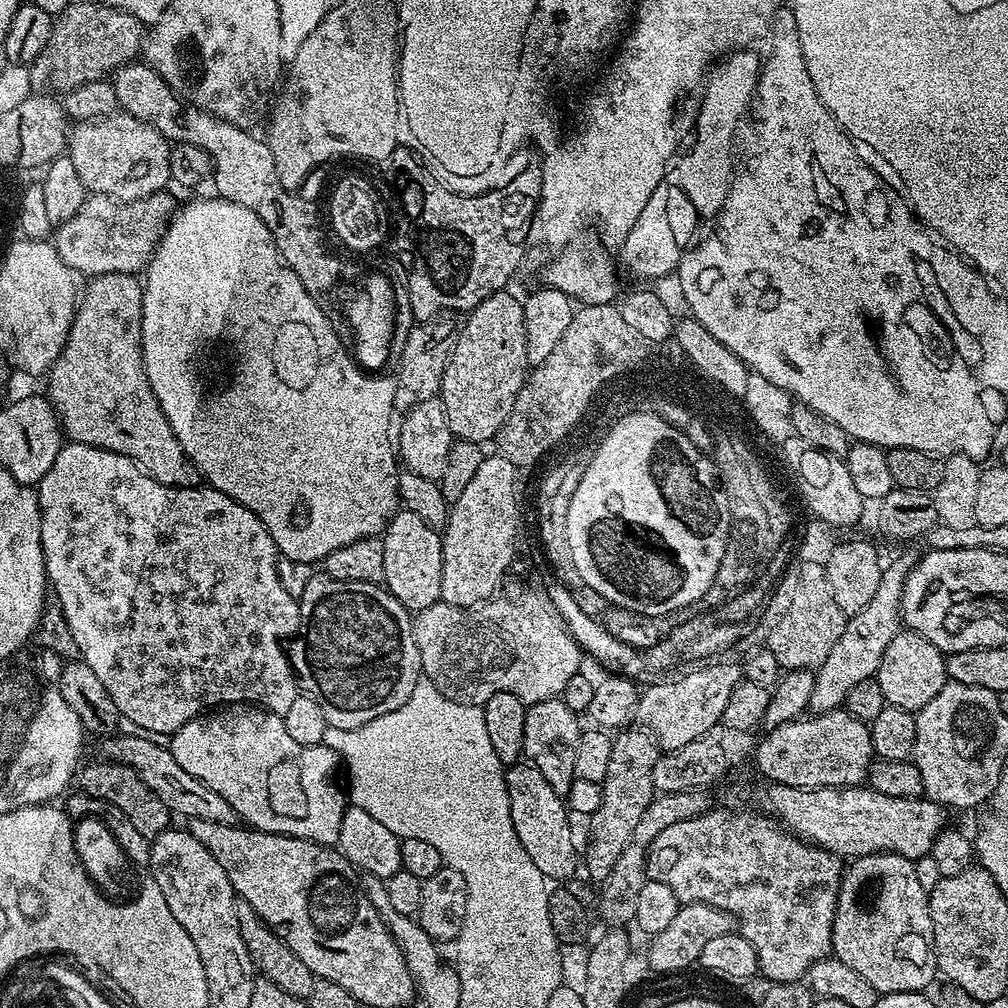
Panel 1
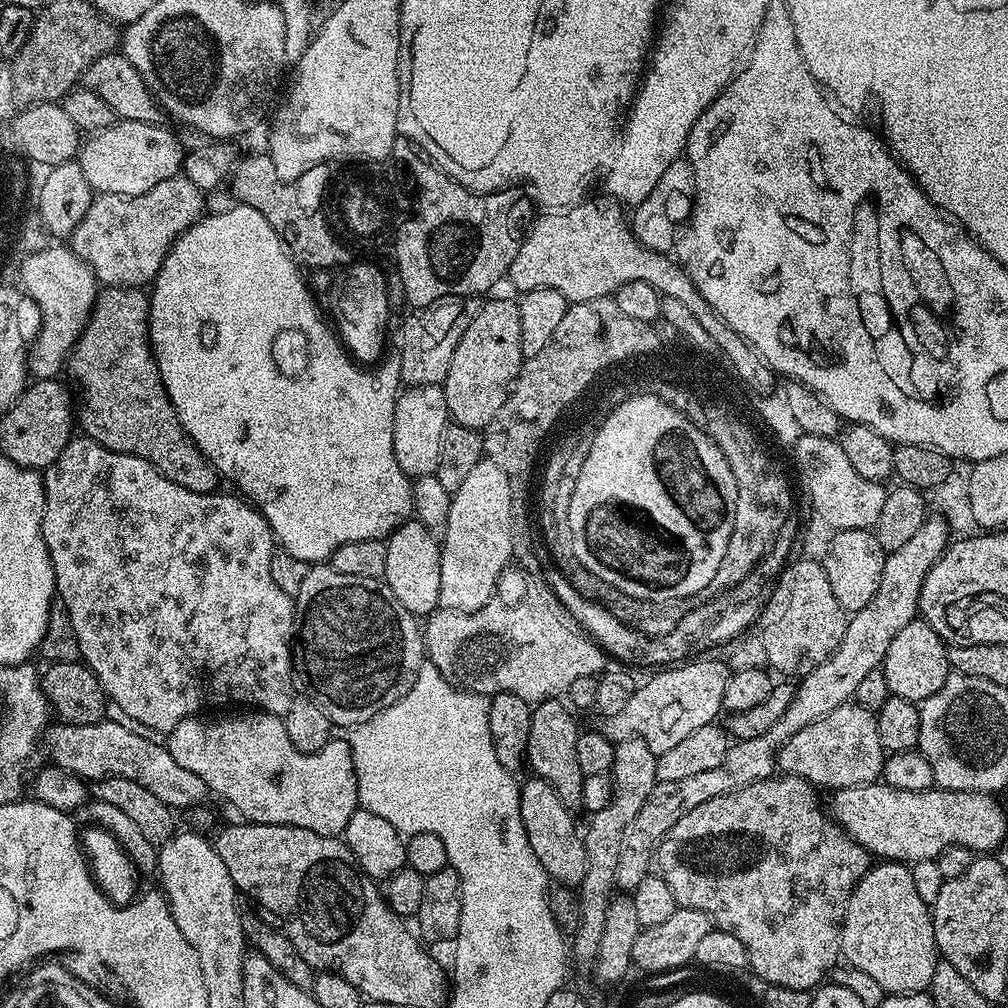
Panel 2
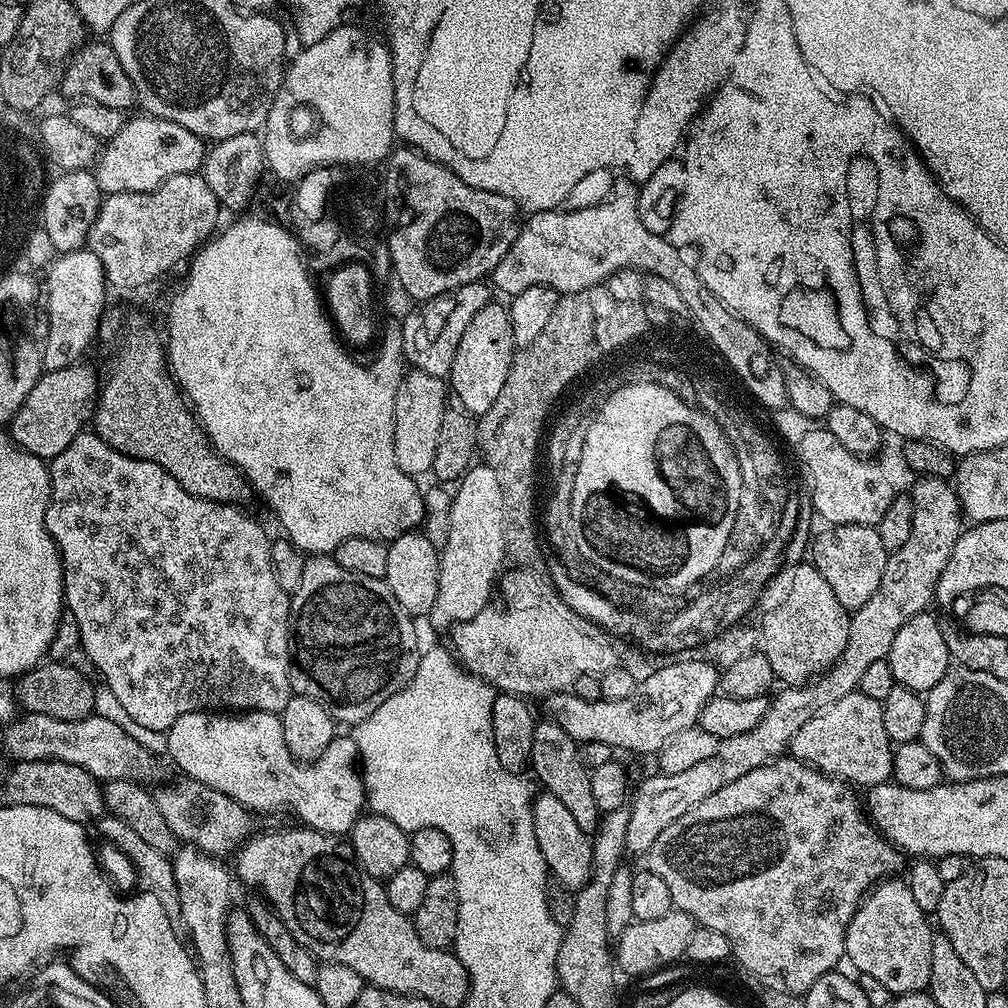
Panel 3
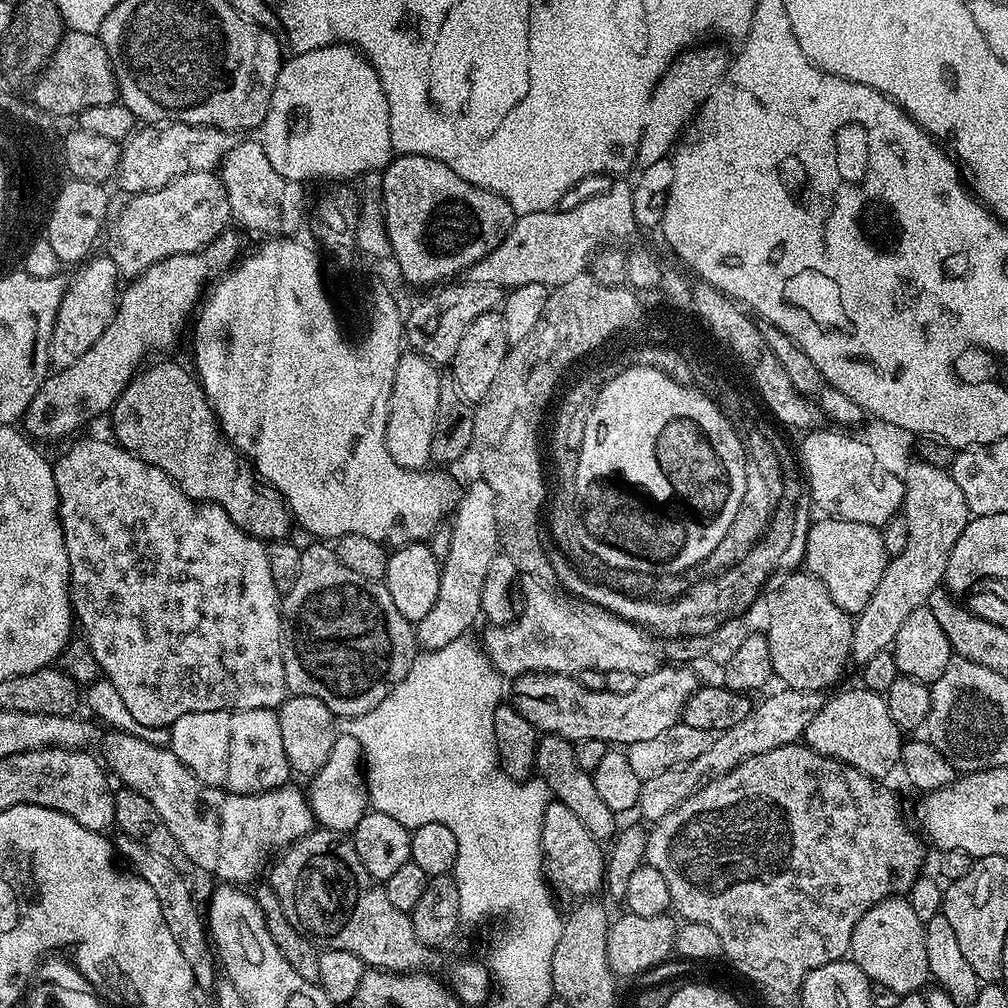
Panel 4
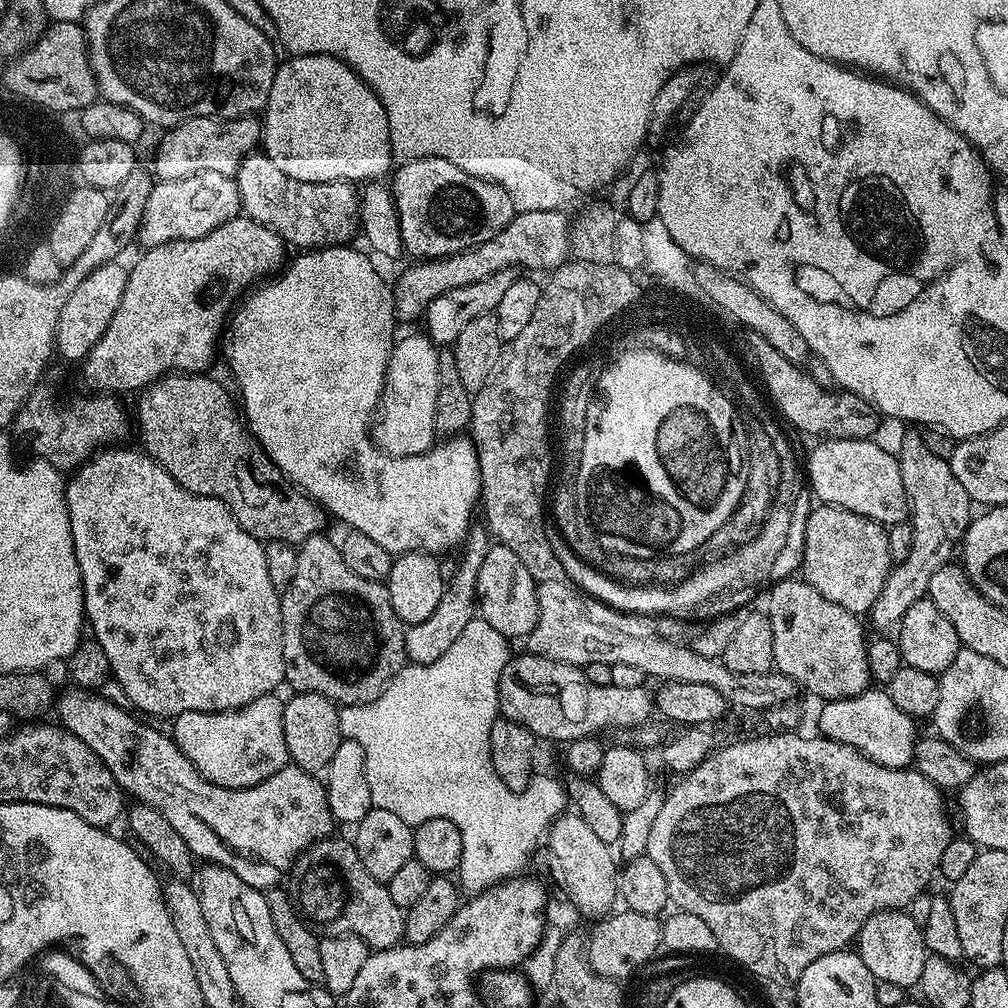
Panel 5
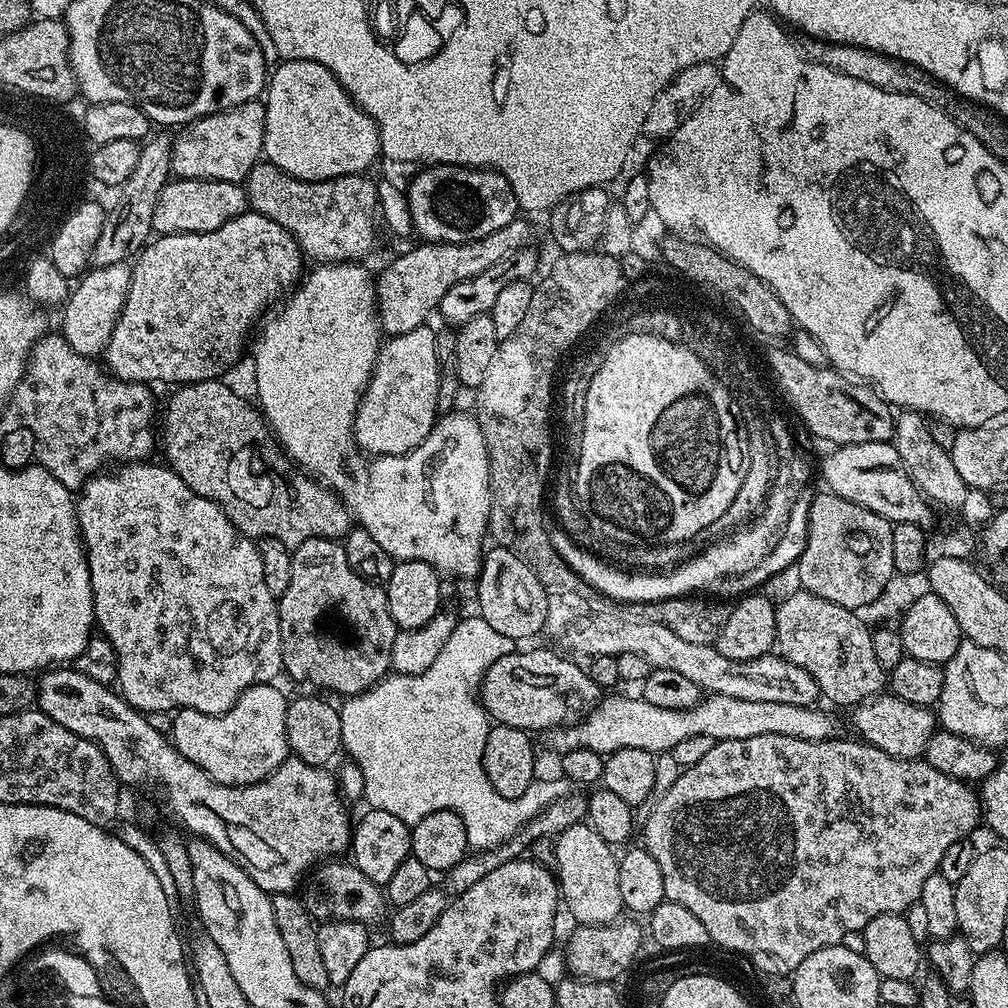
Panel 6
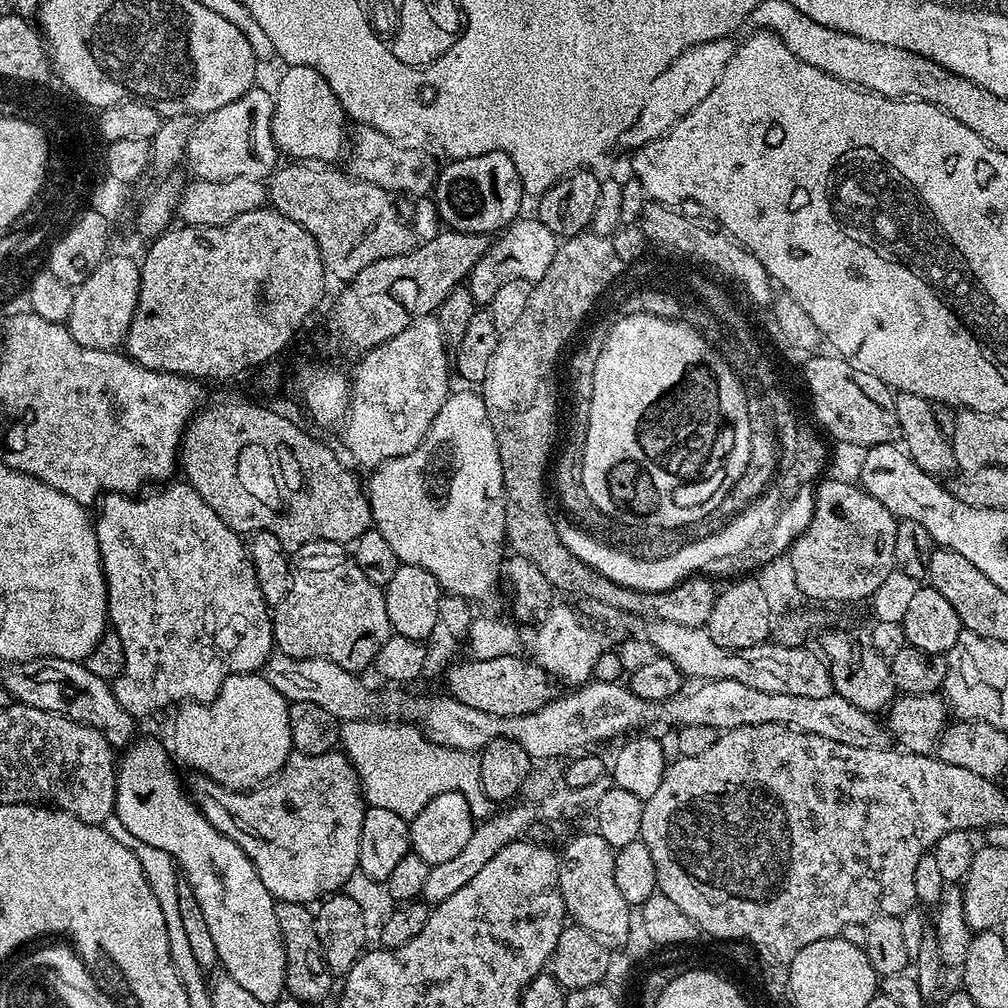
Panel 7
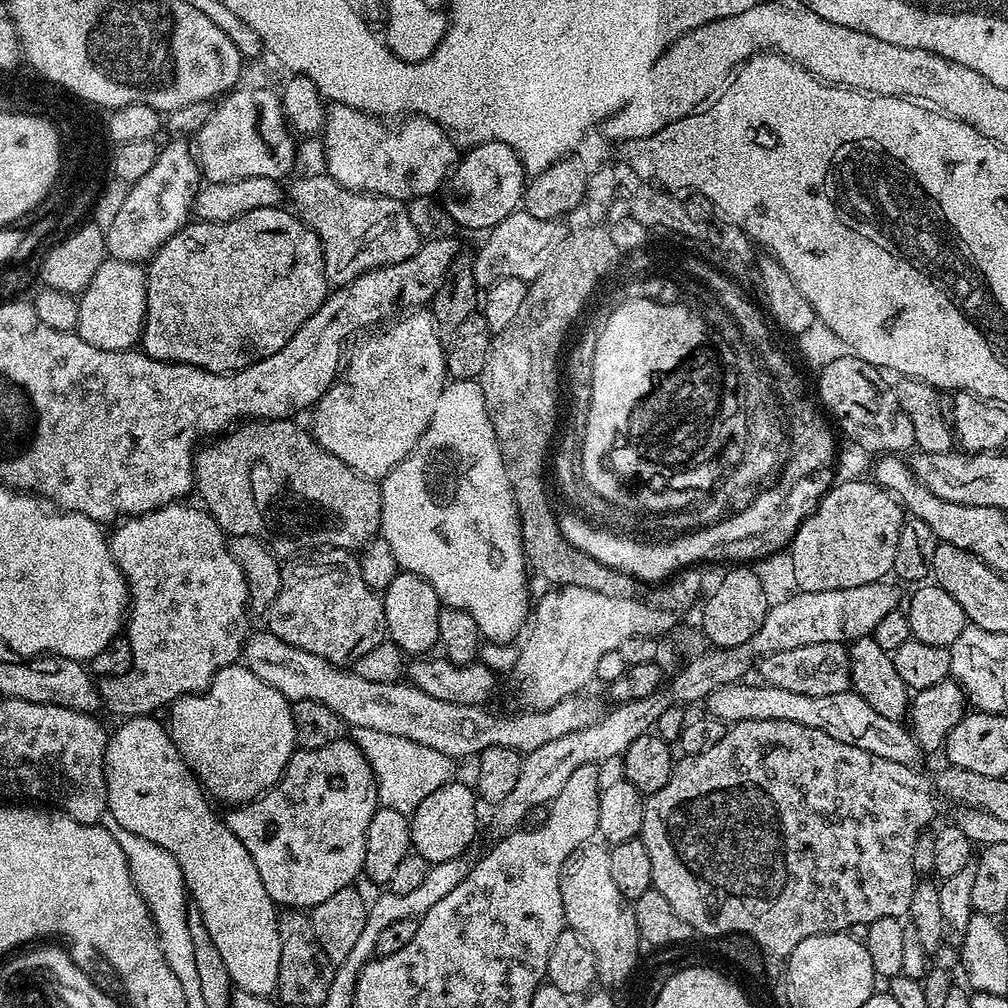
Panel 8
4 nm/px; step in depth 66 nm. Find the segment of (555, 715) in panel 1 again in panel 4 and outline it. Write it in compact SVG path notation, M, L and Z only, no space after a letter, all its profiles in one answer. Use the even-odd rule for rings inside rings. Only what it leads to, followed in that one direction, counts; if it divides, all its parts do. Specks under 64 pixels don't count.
M541 735L536 742L536 770L535 775L546 782L552 791L555 803L566 806L590 830L590 834L601 842L608 842L616 836L618 831L617 813L602 802L598 789L594 787L592 774L578 766L576 744L571 740L563 740L560 736Z

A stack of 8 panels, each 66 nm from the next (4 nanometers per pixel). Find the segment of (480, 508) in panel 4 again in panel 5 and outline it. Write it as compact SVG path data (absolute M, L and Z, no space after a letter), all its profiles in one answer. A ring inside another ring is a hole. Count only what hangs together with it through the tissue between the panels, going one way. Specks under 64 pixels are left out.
M476 526L469 531L468 538L464 541L462 551L459 553L461 554L460 565L457 566L456 573L450 576L450 583L442 594L442 602L438 602L434 614L430 614L426 622L409 624L404 628L404 655L411 663L429 664L442 658L442 654L446 654L446 650L454 646L458 634L462 634L462 630L466 630L466 626L474 619L474 613L477 611L478 570L490 545L489 533L483 527L480 528Z

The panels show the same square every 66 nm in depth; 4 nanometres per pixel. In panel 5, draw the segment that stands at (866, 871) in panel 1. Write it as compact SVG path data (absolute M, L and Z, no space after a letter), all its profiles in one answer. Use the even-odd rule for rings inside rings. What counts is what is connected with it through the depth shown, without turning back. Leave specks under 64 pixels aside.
M889 910L871 916L860 931L858 951L862 962L866 962L866 970L870 970L875 980L894 982L894 986L902 986L906 990L919 985L922 966L926 966L926 958L930 955L922 929L904 910Z

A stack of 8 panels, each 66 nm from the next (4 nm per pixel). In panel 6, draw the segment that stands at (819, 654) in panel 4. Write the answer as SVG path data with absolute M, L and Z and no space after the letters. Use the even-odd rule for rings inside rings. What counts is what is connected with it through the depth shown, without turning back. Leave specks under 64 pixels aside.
M803 590L791 594L776 604L775 651L785 660L794 662L794 666L802 666L802 670L809 672L820 688L820 696L828 699L832 704L855 706L885 691L886 670L878 666L872 634L873 629L859 621L853 609L838 606L834 602L826 602L826 598L818 598Z

